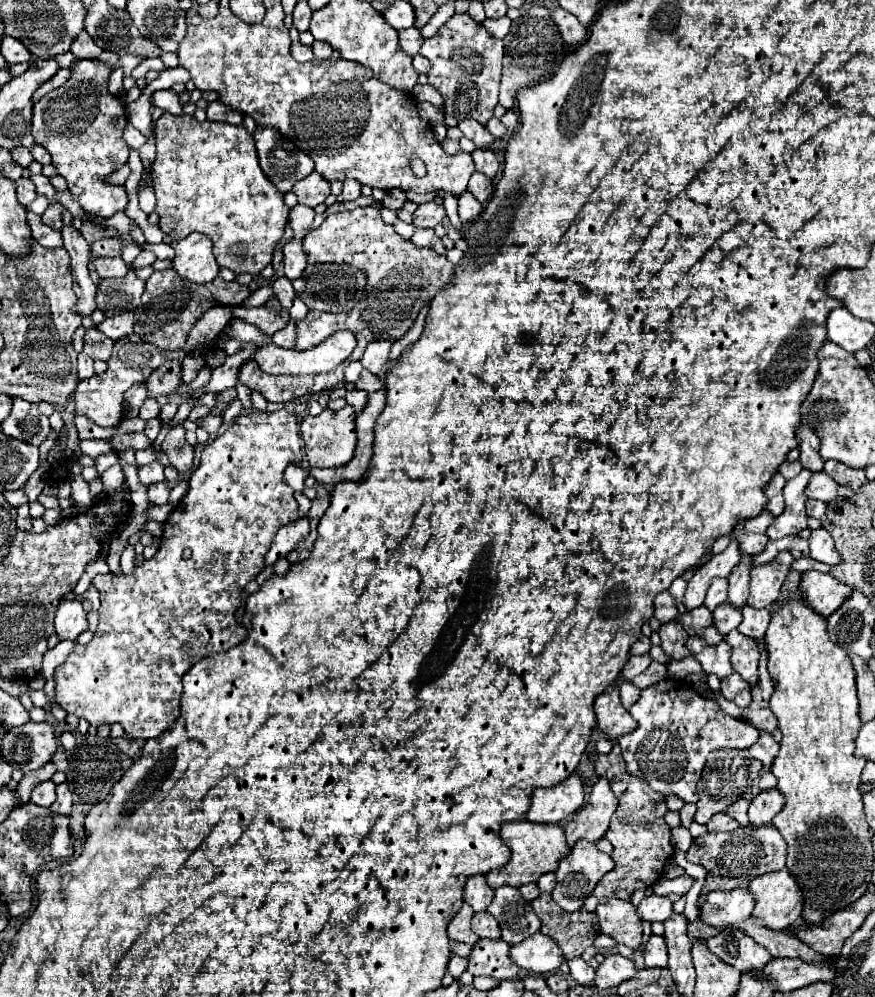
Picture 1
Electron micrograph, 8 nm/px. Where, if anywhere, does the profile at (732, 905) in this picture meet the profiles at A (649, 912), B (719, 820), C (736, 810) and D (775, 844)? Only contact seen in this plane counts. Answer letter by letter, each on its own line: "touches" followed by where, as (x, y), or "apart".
A: apart
B: apart
C: apart
D: touches (725, 889)

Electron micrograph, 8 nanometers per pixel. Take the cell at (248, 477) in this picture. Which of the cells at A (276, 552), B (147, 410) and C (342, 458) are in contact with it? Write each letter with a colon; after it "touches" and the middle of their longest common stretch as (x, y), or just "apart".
A: touches (274, 536)
B: apart
C: touches (300, 438)

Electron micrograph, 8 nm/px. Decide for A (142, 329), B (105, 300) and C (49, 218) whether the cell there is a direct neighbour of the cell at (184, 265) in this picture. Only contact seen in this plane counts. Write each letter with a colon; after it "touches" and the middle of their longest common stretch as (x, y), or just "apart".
A: touches (189, 281)
B: apart
C: apart

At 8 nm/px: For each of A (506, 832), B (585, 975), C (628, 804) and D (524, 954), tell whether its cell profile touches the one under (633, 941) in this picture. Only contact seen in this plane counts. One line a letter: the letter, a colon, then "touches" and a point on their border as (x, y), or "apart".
A: apart
B: apart
C: touches (609, 900)
D: apart

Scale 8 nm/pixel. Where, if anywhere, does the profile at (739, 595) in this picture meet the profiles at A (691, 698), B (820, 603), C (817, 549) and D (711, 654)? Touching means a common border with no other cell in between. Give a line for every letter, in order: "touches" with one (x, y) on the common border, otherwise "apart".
A: apart
B: apart
C: apart
D: apart

